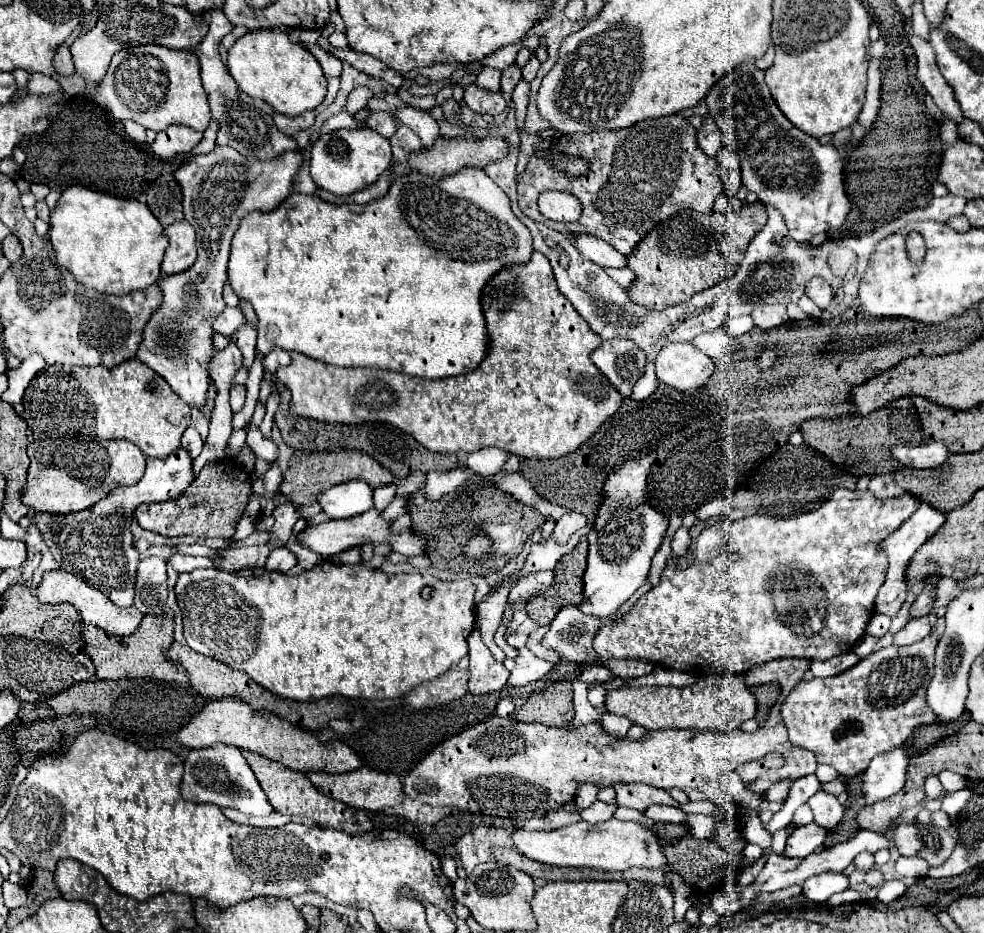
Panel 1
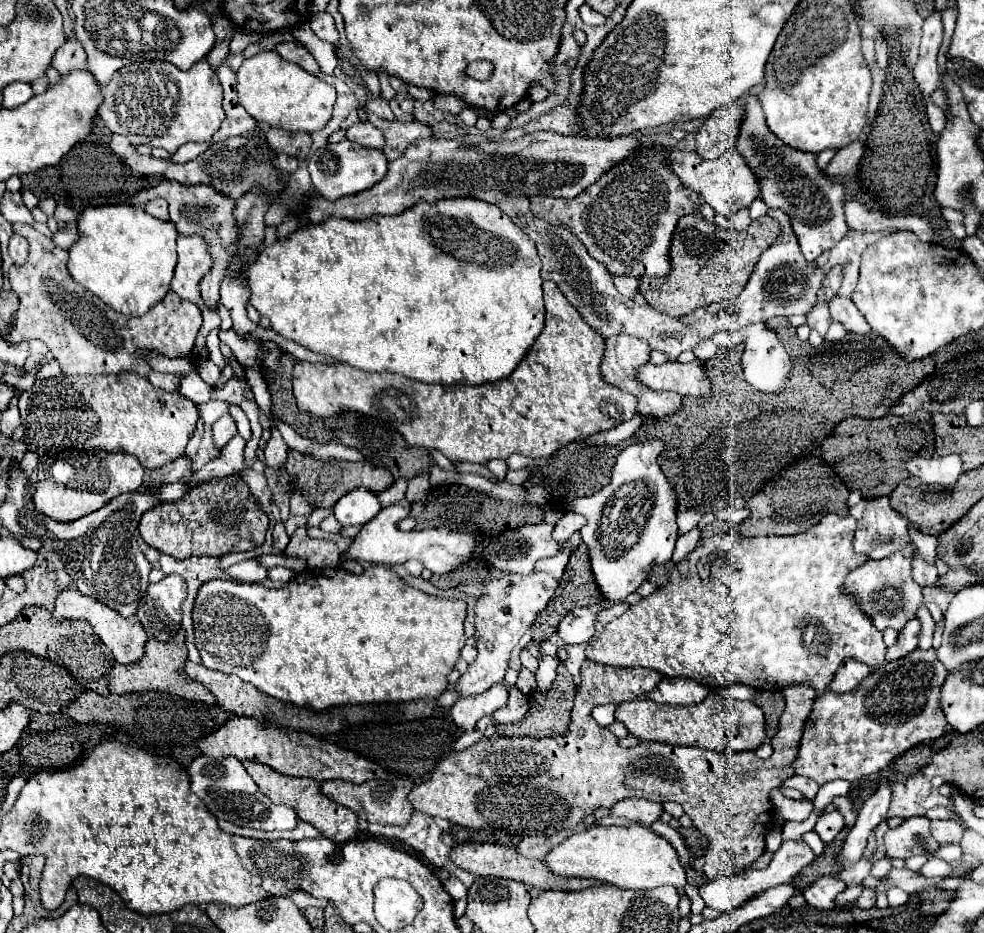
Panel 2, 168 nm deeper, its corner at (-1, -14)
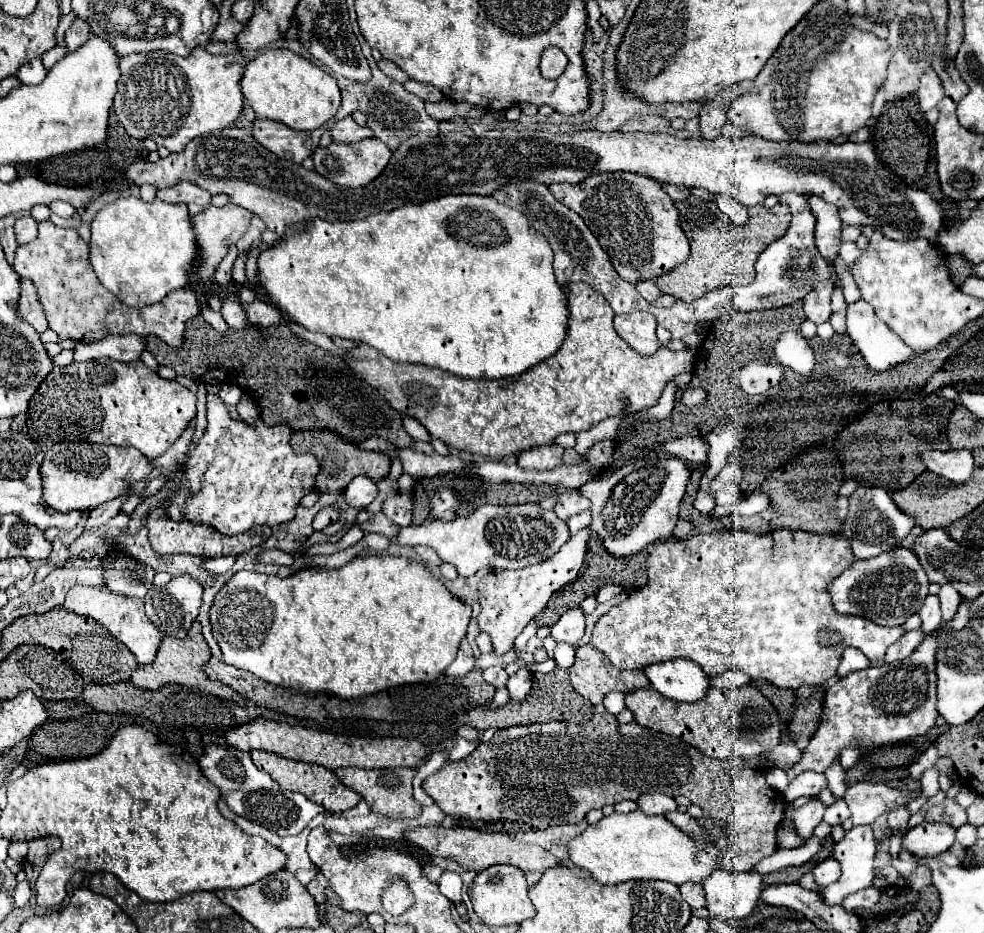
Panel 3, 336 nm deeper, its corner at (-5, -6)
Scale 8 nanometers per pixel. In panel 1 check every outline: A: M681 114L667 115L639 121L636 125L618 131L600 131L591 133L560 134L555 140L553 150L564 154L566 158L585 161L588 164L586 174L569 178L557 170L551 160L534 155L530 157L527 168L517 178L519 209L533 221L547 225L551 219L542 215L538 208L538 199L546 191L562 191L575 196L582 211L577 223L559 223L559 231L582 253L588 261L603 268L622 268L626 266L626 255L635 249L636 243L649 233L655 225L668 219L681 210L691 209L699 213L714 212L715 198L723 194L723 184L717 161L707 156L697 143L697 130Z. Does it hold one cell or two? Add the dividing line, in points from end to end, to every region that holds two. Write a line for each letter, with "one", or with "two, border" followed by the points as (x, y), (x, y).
A: two, border (563, 232), (566, 230), (597, 236), (625, 256)

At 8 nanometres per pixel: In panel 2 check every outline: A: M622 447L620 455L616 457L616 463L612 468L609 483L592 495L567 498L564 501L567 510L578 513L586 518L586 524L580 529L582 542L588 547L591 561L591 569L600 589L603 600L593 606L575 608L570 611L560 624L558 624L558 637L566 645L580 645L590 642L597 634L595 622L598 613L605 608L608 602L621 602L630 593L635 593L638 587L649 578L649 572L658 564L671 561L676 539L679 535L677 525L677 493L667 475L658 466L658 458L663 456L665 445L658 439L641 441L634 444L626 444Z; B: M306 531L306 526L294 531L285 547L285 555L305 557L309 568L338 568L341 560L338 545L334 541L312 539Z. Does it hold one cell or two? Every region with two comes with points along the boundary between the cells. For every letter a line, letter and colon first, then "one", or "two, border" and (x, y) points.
A: one
B: one

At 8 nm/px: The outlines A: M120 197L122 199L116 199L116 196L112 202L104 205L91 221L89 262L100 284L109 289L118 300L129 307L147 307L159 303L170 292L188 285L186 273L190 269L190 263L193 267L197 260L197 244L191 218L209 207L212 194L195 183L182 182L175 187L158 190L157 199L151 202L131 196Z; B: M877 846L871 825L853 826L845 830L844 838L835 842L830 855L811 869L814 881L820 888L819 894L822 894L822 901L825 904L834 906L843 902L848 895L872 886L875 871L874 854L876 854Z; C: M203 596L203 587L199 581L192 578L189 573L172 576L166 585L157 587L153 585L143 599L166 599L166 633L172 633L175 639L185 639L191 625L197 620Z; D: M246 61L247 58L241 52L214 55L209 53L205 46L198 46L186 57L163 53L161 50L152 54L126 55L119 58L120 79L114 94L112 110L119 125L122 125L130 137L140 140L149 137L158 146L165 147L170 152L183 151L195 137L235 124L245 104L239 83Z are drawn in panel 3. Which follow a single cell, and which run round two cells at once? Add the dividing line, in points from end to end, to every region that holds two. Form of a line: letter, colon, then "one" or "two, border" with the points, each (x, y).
A: two, border (157, 199), (159, 198), (165, 202), (181, 202), (186, 207), (190, 218)
B: two, border (830, 855), (837, 861), (840, 873), (833, 883), (820, 890)
C: one
D: one

